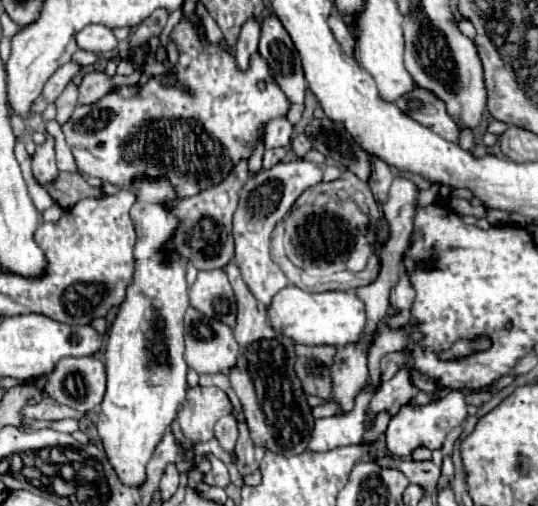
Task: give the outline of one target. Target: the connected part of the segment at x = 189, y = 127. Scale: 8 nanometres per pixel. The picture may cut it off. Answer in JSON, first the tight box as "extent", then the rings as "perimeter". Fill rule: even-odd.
{"extent":[63,18,291,198],"perimeter":[[[181,18],[169,38],[175,42],[179,58],[177,64],[167,72],[167,76],[177,76],[177,84],[165,84],[149,78],[143,86],[121,86],[107,92],[95,104],[79,104],[69,122],[63,124],[63,134],[69,148],[73,150],[81,174],[99,176],[115,186],[133,186],[143,178],[167,178],[175,188],[177,198],[189,198],[223,182],[239,160],[247,160],[251,156],[251,148],[255,148],[263,138],[265,124],[273,118],[287,116],[291,102],[273,80],[269,64],[259,52],[251,56],[247,70],[239,70],[233,52],[223,44],[211,44],[207,34],[203,30],[197,30],[197,26],[189,18]],[[259,82],[265,82],[263,90],[259,90]]]}

